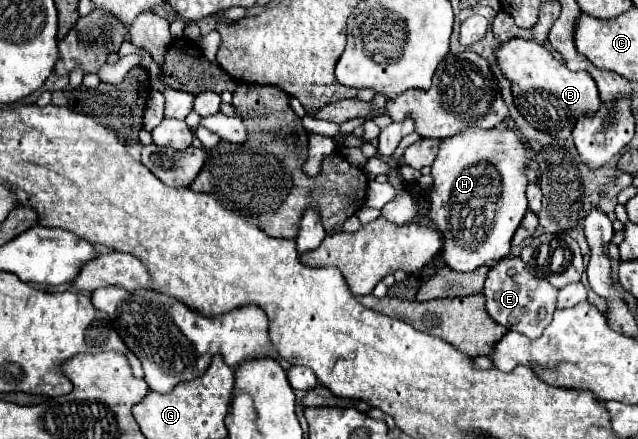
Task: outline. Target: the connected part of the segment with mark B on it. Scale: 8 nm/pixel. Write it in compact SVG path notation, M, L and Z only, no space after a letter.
M510 39L500 45L496 57L502 73L512 81L518 111L522 111L522 117L542 133L560 135L566 139L570 137L578 117L594 115L602 103L594 79L586 71L572 73L564 63L556 61L544 45L524 39Z

